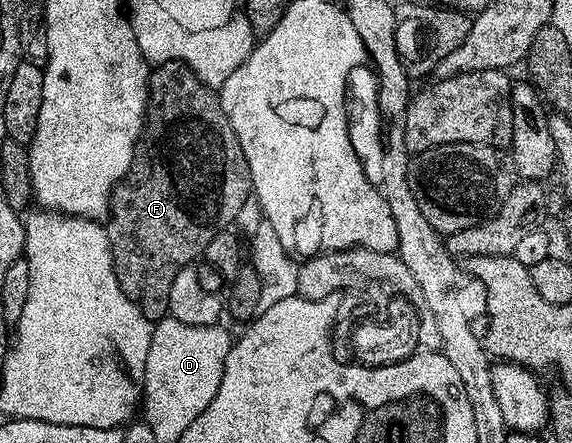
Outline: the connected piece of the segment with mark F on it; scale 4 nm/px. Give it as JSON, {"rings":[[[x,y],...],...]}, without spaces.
{"rings":[[[159,62],[150,71],[150,97],[146,100],[146,121],[141,138],[134,148],[134,159],[128,168],[128,172],[114,186],[114,194],[110,197],[110,213],[104,229],[110,241],[110,251],[114,261],[116,280],[123,292],[132,299],[144,312],[144,316],[151,324],[167,317],[170,305],[168,296],[172,292],[172,280],[185,268],[185,266],[197,263],[203,257],[211,242],[212,236],[220,232],[218,226],[221,222],[230,222],[242,210],[242,205],[252,194],[250,185],[250,169],[248,160],[244,160],[244,152],[240,148],[240,140],[236,140],[236,132],[232,132],[232,124],[228,124],[228,116],[222,107],[222,99],[217,93],[212,92],[211,87],[206,86],[182,62]]]}

